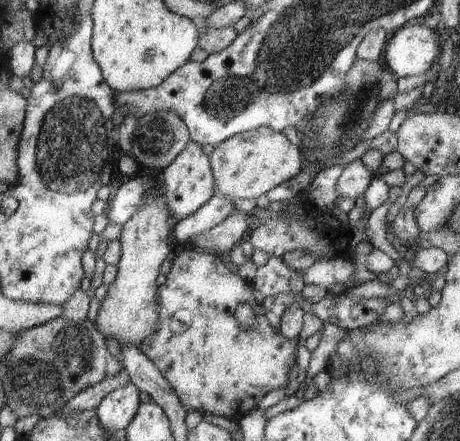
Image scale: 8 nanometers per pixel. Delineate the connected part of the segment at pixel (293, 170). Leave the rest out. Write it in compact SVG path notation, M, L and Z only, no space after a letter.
M264 126L258 129L230 136L214 148L209 155L211 170L215 179L216 195L230 197L231 200L257 198L268 193L273 187L292 179L303 170L303 155L299 145L291 143L281 132L274 131Z

